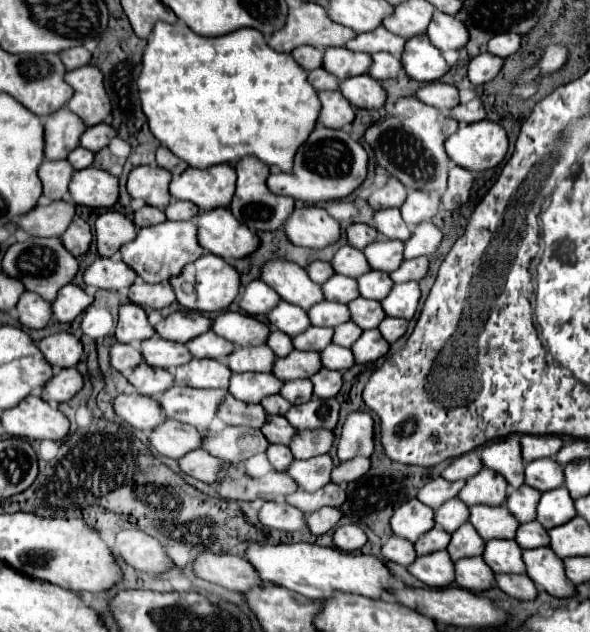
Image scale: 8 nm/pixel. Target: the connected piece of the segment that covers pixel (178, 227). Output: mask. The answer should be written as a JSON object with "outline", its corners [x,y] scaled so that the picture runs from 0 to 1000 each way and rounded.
{"outline":[[[278,350],[268,356],[234,362],[231,378],[203,391],[207,413],[231,429],[247,448],[278,448],[292,435],[302,435],[315,416],[332,413],[346,394],[332,381],[332,356],[325,350]]]}

